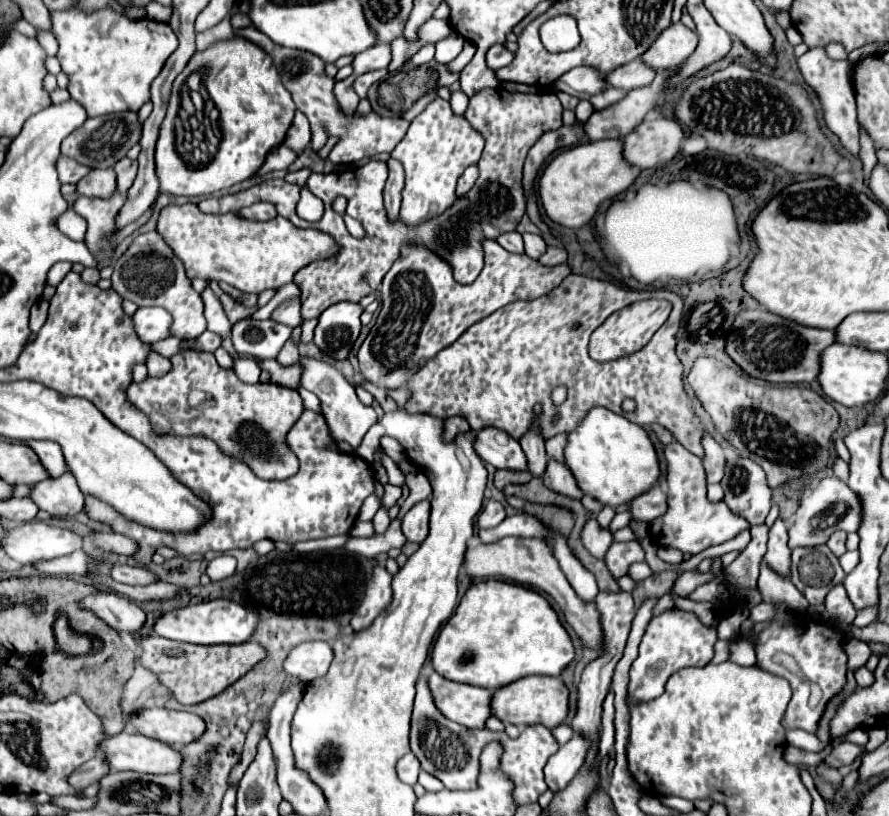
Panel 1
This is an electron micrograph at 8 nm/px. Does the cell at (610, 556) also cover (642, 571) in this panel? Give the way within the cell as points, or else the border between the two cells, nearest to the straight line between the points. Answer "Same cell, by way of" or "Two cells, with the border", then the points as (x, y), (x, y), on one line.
Two cells, with the border (627, 576), (629, 567), (631, 565), (633, 565), (634, 563), (645, 562)

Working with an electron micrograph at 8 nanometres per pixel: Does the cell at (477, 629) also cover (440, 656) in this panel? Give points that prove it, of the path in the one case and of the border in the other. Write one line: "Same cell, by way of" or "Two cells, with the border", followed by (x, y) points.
Same cell, by way of (457, 641)

